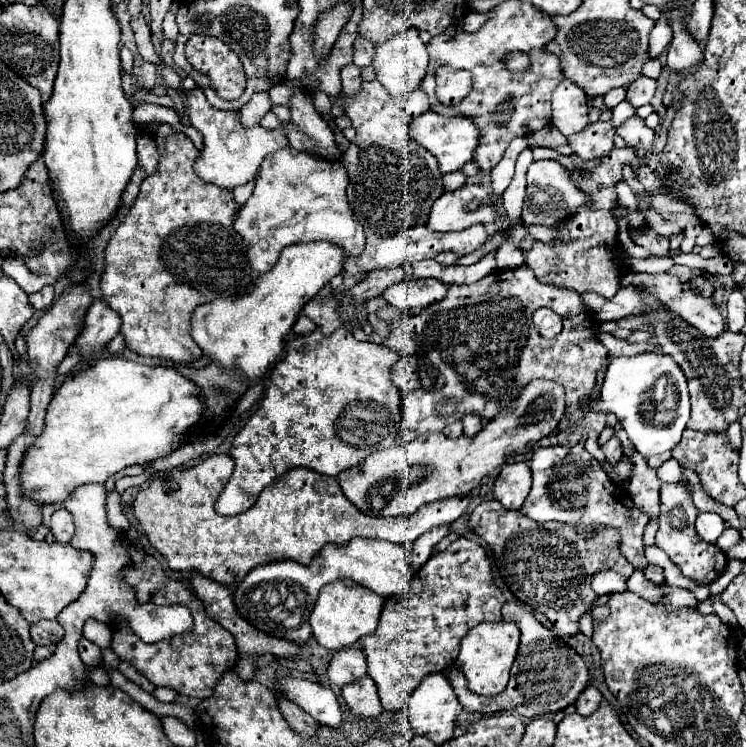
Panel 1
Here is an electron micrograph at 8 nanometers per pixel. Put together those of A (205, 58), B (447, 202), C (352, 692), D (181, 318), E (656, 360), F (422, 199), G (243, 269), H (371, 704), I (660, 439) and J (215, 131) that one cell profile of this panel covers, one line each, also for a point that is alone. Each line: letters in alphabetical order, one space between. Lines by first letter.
A
B
C H
D G
E I
F
J

